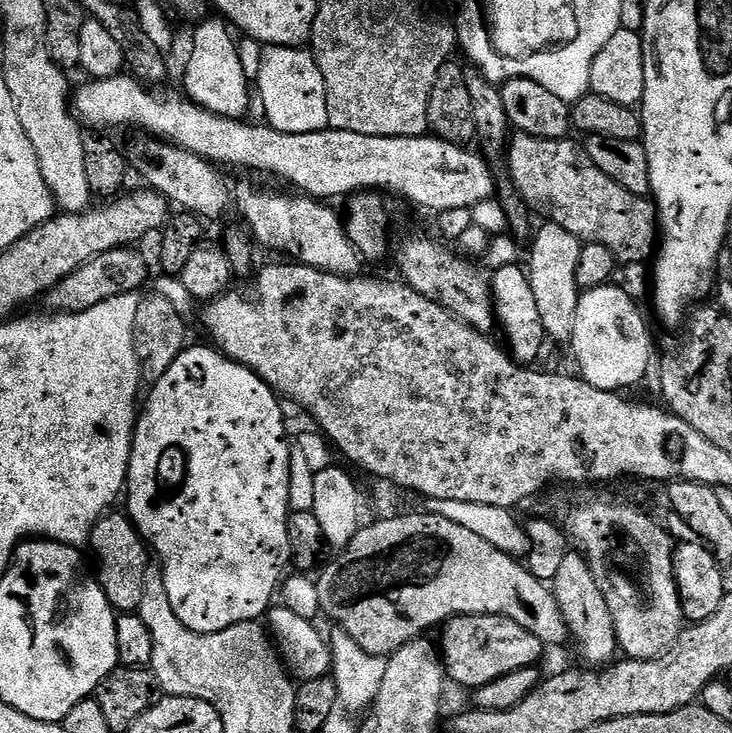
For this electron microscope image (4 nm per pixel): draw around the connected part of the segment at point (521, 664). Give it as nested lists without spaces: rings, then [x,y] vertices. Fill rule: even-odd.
[[[453,616],[443,625],[442,631],[442,659],[447,679],[451,683],[453,680],[461,684],[467,690],[475,690],[498,678],[506,678],[506,674],[514,674],[514,670],[535,668],[546,652],[546,645],[534,638],[526,626],[518,626],[518,622],[505,616]]]

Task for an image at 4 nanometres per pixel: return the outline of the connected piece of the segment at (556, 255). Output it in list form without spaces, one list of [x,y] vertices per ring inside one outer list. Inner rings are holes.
[[[544,222],[541,225],[531,237],[532,253],[526,263],[528,281],[534,290],[534,302],[538,302],[538,314],[542,314],[545,337],[549,341],[557,340],[567,345],[574,334],[574,314],[582,295],[582,289],[578,286],[578,260],[582,241],[557,224]]]

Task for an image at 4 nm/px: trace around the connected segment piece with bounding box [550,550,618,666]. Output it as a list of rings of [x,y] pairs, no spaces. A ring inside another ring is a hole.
[[[575,550],[569,551],[568,557],[562,562],[562,567],[558,569],[558,574],[554,574],[550,587],[562,610],[562,618],[566,618],[571,643],[573,645],[576,643],[581,658],[585,660],[581,661],[588,666],[611,665],[618,656],[614,618],[610,614],[610,606],[606,606],[606,598],[602,596],[602,590],[594,578],[591,564],[581,553]]]

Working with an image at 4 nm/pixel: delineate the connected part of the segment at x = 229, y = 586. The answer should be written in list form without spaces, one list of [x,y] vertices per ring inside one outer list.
[[[185,347],[184,353],[174,362],[174,366],[170,366],[170,370],[166,370],[166,374],[162,374],[162,378],[151,385],[152,393],[148,396],[148,405],[145,408],[143,405],[139,413],[136,433],[132,436],[132,453],[128,463],[126,512],[141,536],[150,545],[151,551],[155,555],[157,552],[161,562],[164,563],[162,571],[166,582],[166,594],[170,594],[170,606],[174,606],[174,614],[178,614],[178,622],[205,636],[221,632],[235,624],[259,621],[273,607],[272,595],[275,592],[277,595],[281,587],[282,577],[285,575],[284,567],[287,564],[289,567],[292,550],[292,543],[288,537],[290,515],[288,499],[290,498],[290,454],[293,445],[288,444],[288,432],[284,429],[284,412],[280,409],[281,401],[261,376],[228,359],[215,347],[192,347]]]

